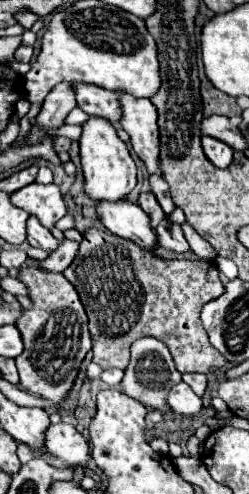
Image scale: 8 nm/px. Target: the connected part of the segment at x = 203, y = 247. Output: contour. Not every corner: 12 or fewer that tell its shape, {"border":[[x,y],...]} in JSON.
{"border":[[191,224],[181,230],[191,250],[201,260],[215,260],[215,250],[205,242]]}

